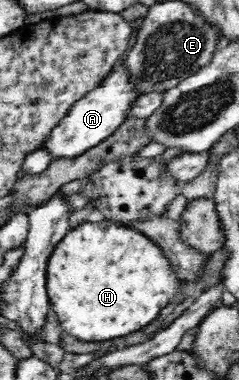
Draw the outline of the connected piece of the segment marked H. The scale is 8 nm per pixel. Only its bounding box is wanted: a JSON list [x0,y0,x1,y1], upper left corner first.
[46,218,179,343]

